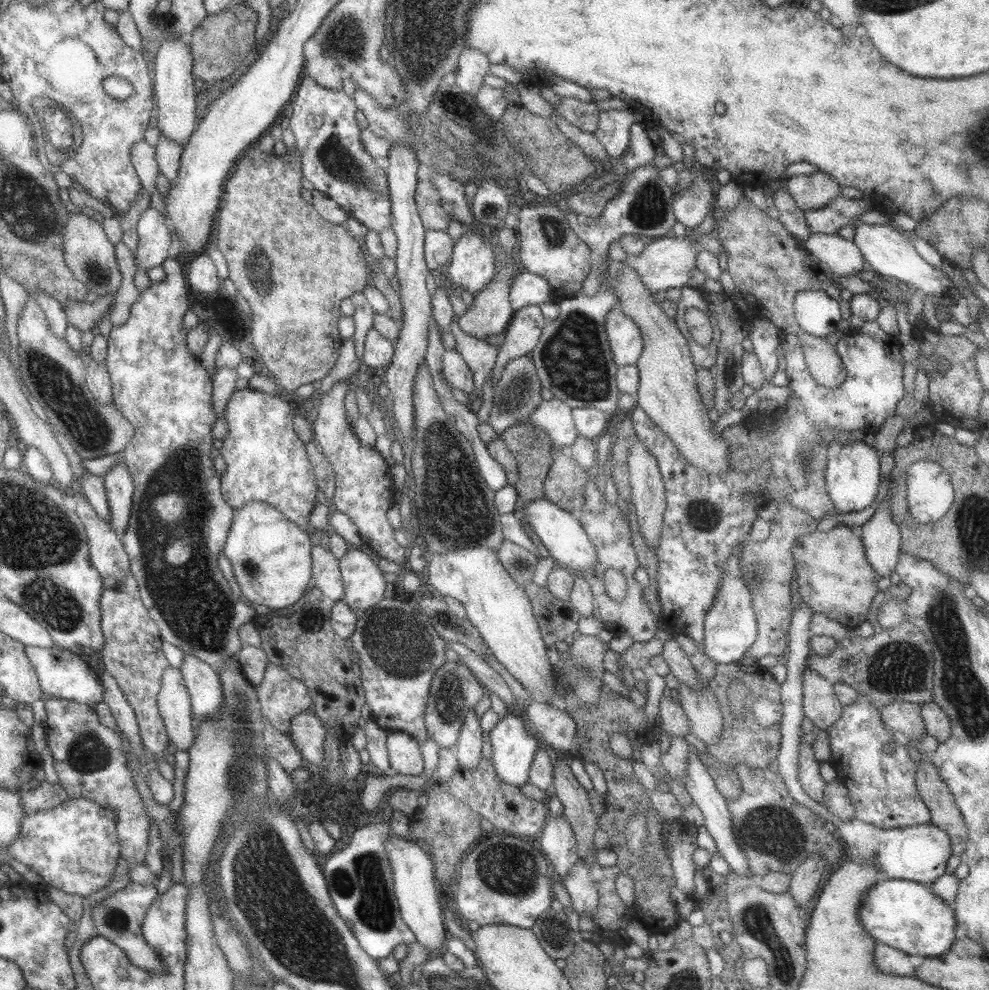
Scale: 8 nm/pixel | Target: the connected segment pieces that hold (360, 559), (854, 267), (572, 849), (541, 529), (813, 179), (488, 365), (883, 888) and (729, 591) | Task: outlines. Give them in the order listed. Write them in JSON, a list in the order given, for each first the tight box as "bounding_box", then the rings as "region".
[{"bounding_box":[338,548,385,613],"region":[[[351,548],[338,559],[343,582],[342,602],[353,613],[365,612],[383,599],[385,580],[383,571],[357,548]]]},{"bounding_box":[800,233,865,276],"region":[[[836,233],[810,234],[800,245],[815,263],[828,266],[838,276],[859,275],[865,269],[864,257],[857,246]]]},{"bounding_box":[538,814,580,881],"region":[[[561,814],[548,816],[538,841],[541,852],[548,858],[552,875],[559,881],[565,880],[580,855],[573,831]]]},{"bounding_box":[523,497,596,572],"region":[[[544,497],[528,501],[523,510],[527,524],[537,534],[537,538],[546,548],[549,557],[552,557],[556,565],[563,566],[571,572],[591,572],[595,564],[596,556],[591,541],[587,538],[576,514],[565,512],[556,504],[549,502]]]},{"bounding_box":[784,169,840,209],"region":[[[818,169],[805,176],[801,174],[795,177],[784,178],[787,194],[795,201],[801,209],[818,209],[824,207],[829,201],[840,196],[840,186],[831,180],[825,172]]]},{"bounding_box":[449,321,498,391],"region":[[[451,321],[449,332],[456,342],[455,350],[463,357],[472,372],[474,391],[482,390],[487,376],[497,358],[498,345],[491,340],[475,338],[465,334],[456,322]]]},{"bounding_box":[858,879,957,956],"region":[[[883,879],[864,892],[858,906],[858,921],[879,944],[886,944],[908,955],[941,956],[954,943],[957,930],[954,912],[929,886],[911,880]]]},{"bounding_box":[704,548,757,664],"region":[[[734,548],[728,564],[724,565],[724,575],[719,582],[719,590],[715,593],[715,601],[707,611],[704,619],[704,654],[715,664],[731,664],[740,662],[745,652],[757,638],[757,624],[753,606],[751,606],[751,593],[747,586],[739,580],[738,548]]]}]

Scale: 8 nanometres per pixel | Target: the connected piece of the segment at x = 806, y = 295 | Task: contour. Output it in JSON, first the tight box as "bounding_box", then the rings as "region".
{"bounding_box":[793,290,840,336],"region":[[[802,290],[795,293],[793,314],[798,327],[811,336],[837,332],[840,320],[838,302],[826,292]]]}

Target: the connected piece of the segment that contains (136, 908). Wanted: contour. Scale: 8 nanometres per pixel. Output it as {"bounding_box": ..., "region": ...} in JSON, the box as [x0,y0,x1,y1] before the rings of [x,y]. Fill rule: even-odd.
{"bounding_box":[92,882,164,974],"region":[[[129,882],[121,890],[106,896],[96,902],[92,911],[95,934],[114,941],[128,954],[131,954],[131,964],[153,974],[164,972],[164,964],[160,962],[158,953],[146,943],[142,935],[142,922],[146,918],[149,906],[157,897],[155,885],[139,885]]]}

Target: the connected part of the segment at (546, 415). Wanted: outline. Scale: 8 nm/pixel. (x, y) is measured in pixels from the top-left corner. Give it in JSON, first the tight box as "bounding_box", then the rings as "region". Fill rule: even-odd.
{"bounding_box":[522,398,578,448],"region":[[[552,398],[551,400],[542,400],[537,407],[535,407],[529,414],[525,417],[522,422],[524,424],[534,424],[546,432],[555,446],[560,446],[561,448],[568,448],[574,443],[577,438],[578,432],[574,427],[574,422],[572,419],[571,409],[567,404]]]}

